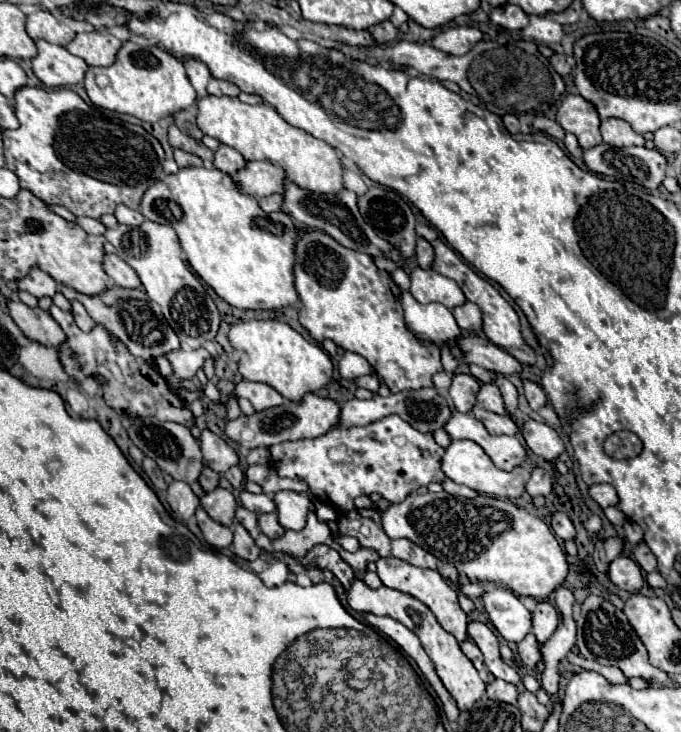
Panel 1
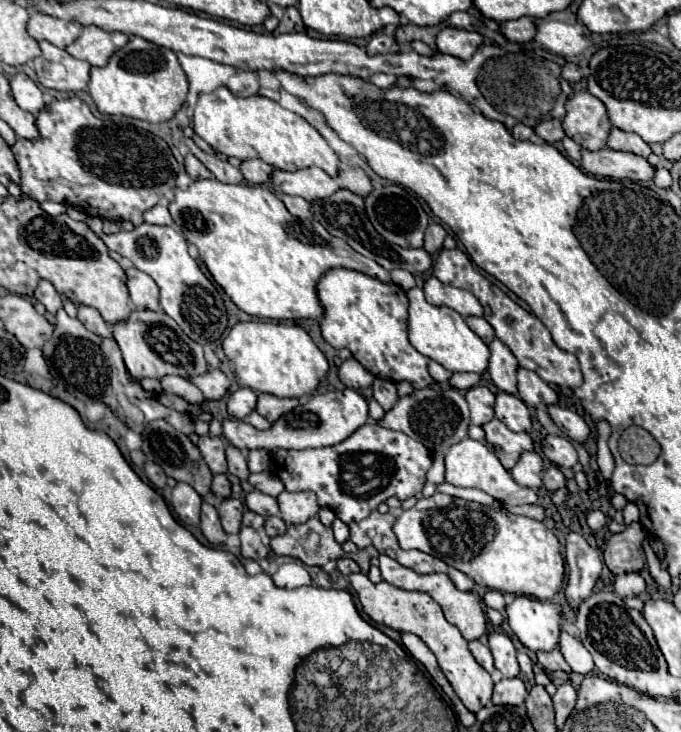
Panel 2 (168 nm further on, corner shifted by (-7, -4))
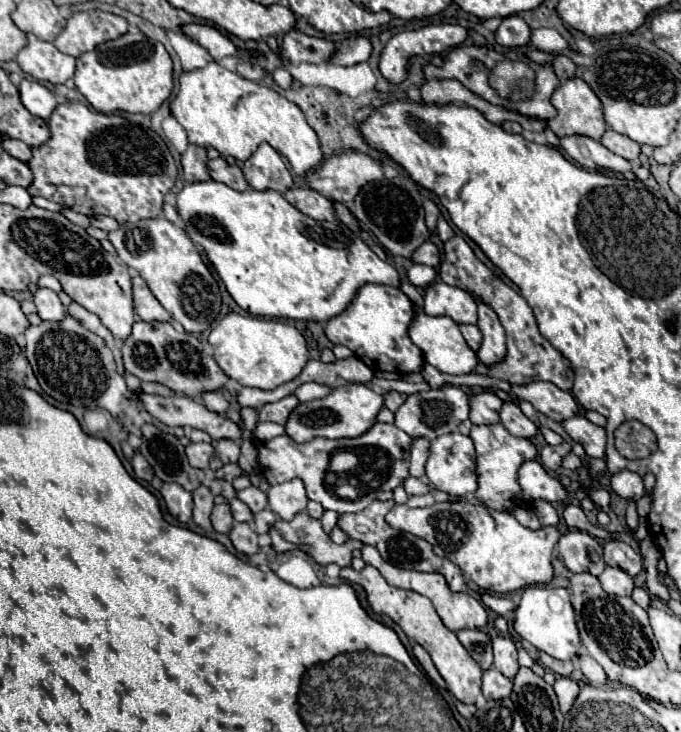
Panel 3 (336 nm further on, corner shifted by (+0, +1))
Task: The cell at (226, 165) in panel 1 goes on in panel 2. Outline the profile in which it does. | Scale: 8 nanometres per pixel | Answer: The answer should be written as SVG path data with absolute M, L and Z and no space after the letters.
M246 160L240 164L240 172L242 176L250 182L250 184L268 184L270 176L274 172L274 168L270 164L264 164L264 160Z

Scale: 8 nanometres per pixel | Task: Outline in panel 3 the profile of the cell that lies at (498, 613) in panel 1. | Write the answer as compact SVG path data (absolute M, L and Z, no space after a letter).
M527 587L515 607L513 629L537 649L549 653L555 659L567 661L579 655L579 631L575 625L569 591L561 587Z

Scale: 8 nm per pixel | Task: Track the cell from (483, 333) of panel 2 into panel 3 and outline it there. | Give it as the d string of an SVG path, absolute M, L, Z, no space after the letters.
M463 323L459 329L461 329L467 345L469 345L473 351L477 351L479 345L481 345L481 331L479 331L479 327L477 327L477 325L469 325L469 323L467 323L467 325Z

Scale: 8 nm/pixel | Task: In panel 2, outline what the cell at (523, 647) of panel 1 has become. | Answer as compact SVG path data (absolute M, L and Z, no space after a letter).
M552 650L552 652L538 652L538 662L544 666L544 670L548 672L554 672L554 670L564 670L566 674L570 674L570 666L568 662L564 660L564 656L558 652L558 650Z

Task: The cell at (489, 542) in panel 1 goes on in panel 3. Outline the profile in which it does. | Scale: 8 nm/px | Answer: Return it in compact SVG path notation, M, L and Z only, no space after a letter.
M431 489L423 497L409 497L403 505L395 505L385 519L393 529L425 539L439 557L451 559L473 583L487 591L513 593L531 585L547 585L553 579L551 557L559 539L555 527L529 529L509 513L489 511L483 503L469 503L439 489Z

